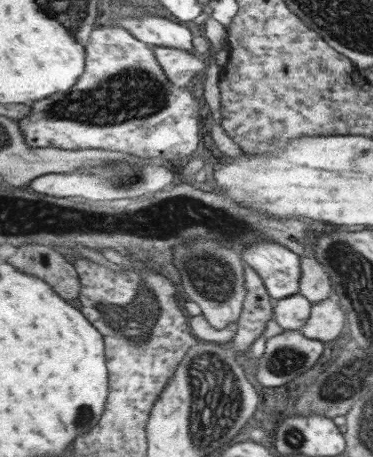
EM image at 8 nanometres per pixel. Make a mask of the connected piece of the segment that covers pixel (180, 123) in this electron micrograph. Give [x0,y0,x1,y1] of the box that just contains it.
[18,25,200,164]

